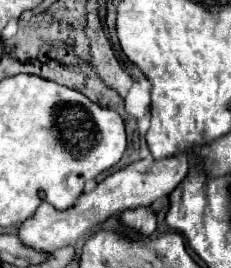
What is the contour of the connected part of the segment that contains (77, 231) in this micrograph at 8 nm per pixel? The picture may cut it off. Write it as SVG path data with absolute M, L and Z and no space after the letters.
M148 156L110 174L92 192L82 194L76 206L68 210L56 210L52 204L40 204L34 216L18 226L18 238L28 248L40 252L52 252L62 246L74 246L76 242L80 242L80 238L86 238L96 228L96 224L102 224L106 218L116 216L126 208L152 204L162 196L170 196L172 190L184 180L184 176L188 176L188 170L188 156L170 156L164 160L154 160L152 156Z

